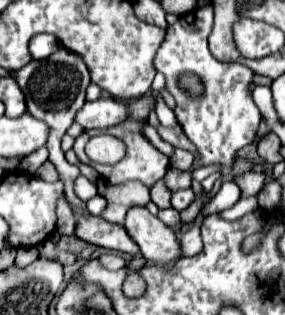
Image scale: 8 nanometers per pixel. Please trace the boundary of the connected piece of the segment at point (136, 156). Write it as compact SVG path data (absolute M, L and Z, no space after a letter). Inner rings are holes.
M127 120L127 122L121 122L121 124L113 126L113 128L109 128L109 130L101 130L101 132L97 132L97 130L85 130L85 132L75 140L73 150L75 150L75 154L77 154L77 158L79 158L81 162L93 166L93 168L95 168L107 182L111 182L111 184L123 184L123 182L127 182L127 180L141 180L145 186L151 188L151 186L153 186L159 178L163 178L165 172L169 170L169 158L167 158L165 154L161 154L161 152L145 138L145 134L143 134L143 124L145 124L145 122L141 122L141 120ZM97 134L111 134L111 136L121 138L121 140L127 144L127 156L125 156L123 160L119 160L117 164L111 164L111 166L97 164L97 162L89 160L87 154L85 154L85 144L87 144L93 136L97 136Z

